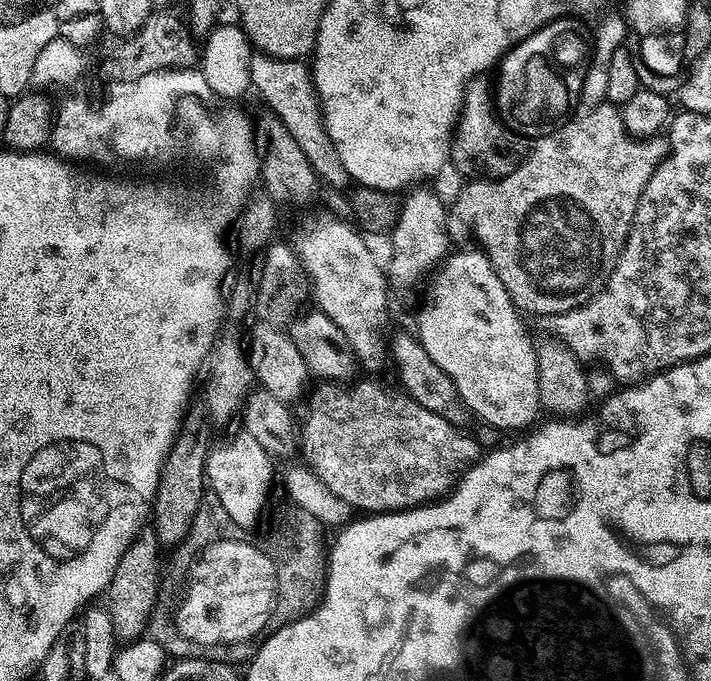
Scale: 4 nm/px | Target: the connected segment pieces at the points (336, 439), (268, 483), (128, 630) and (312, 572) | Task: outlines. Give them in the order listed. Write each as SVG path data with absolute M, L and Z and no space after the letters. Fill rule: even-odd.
M357 379L344 387L336 382L324 382L313 394L308 404L308 417L304 424L302 420L298 432L302 456L304 452L308 459L305 460L307 467L315 476L322 478L338 498L350 502L353 510L360 511L361 508L364 514L404 512L407 508L418 508L447 496L461 475L478 459L475 439L469 433L467 436L457 425L446 422L446 418L430 414L426 406L418 406L418 402L406 394L387 392L370 381L373 379L364 379L368 380Z
M243 430L229 444L221 448L213 447L208 453L206 465L206 484L211 495L228 509L232 523L237 529L252 528L256 524L256 515L268 504L268 491L272 488L273 457L258 446L254 438Z
M144 530L133 540L126 554L122 554L118 566L114 566L114 578L110 578L110 586L106 593L106 611L113 624L113 634L117 641L135 641L149 631L150 621L158 604L156 591L160 588L160 582L162 586L162 576L159 576L158 568L158 554L161 555L161 552L155 532Z
M286 502L275 514L272 522L272 538L282 542L280 598L274 600L274 612L265 626L275 629L283 625L293 624L306 616L321 601L324 585L327 584L328 544L324 542L326 526L318 522L314 514L298 505Z

